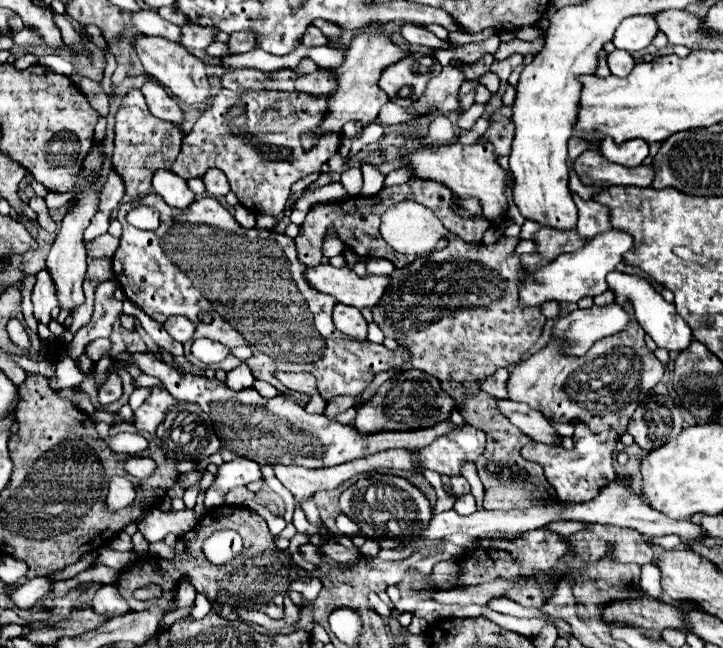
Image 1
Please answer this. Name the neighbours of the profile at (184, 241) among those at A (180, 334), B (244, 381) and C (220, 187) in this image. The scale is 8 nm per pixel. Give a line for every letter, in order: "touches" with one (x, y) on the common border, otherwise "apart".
A: touches (185, 317)
B: touches (250, 370)
C: touches (213, 197)

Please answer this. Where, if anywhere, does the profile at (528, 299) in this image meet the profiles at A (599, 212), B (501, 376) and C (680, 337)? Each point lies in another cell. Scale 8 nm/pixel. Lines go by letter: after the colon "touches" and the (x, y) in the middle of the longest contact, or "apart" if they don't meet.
A: touches (599, 234)
B: apart
C: touches (606, 279)

